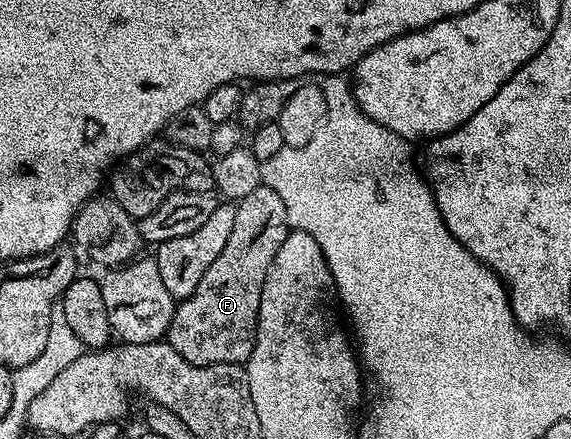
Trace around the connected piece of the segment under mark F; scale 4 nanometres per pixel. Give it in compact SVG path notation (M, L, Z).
M264 185L257 187L251 193L247 193L247 197L243 197L236 204L237 212L235 213L235 225L231 229L231 237L227 237L227 245L223 245L223 253L219 253L219 257L215 257L215 261L211 261L211 266L207 268L207 273L203 273L203 281L199 281L199 289L195 289L195 293L191 293L191 297L180 300L176 304L173 320L167 332L167 342L176 349L183 357L183 361L187 361L191 365L215 365L216 363L240 363L248 364L253 346L257 340L257 314L259 313L259 301L263 293L263 281L267 281L267 269L271 269L271 265L275 261L275 253L279 253L279 245L283 245L283 241L290 233L290 225L287 221L287 209L283 207L283 201L279 198L279 193L275 193Z

